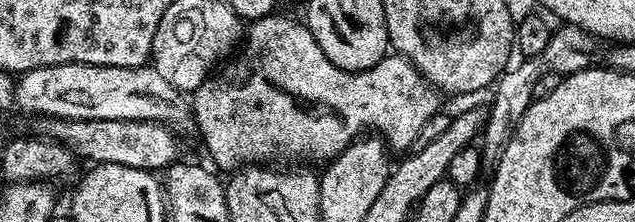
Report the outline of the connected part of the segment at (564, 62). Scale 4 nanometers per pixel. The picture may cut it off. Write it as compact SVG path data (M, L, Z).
M572 28L560 29L564 30L557 29L553 32L550 36L550 44L546 44L546 48L541 54L533 58L520 60L520 63L513 70L511 67L495 83L496 95L492 98L492 107L487 107L487 122L484 123L482 131L482 141L484 140L482 154L485 159L499 159L501 150L507 144L512 133L515 132L521 116L524 115L526 108L534 101L532 86L538 84L538 76L550 72L558 72L561 76L577 74L589 69L595 63L592 61L596 58L596 45L598 45L598 42L590 32Z

